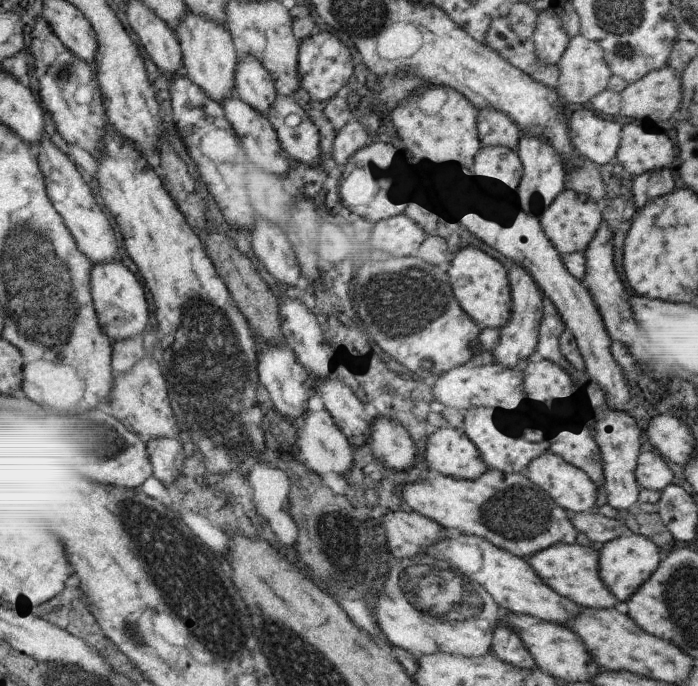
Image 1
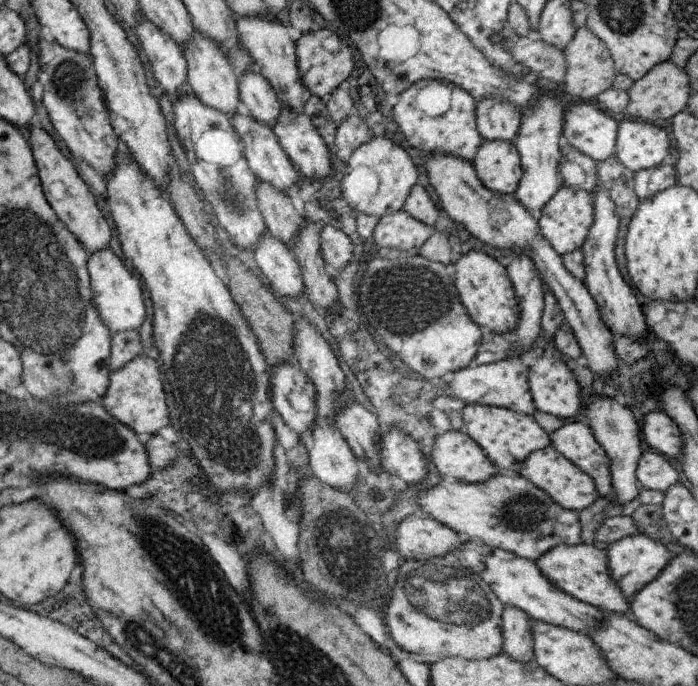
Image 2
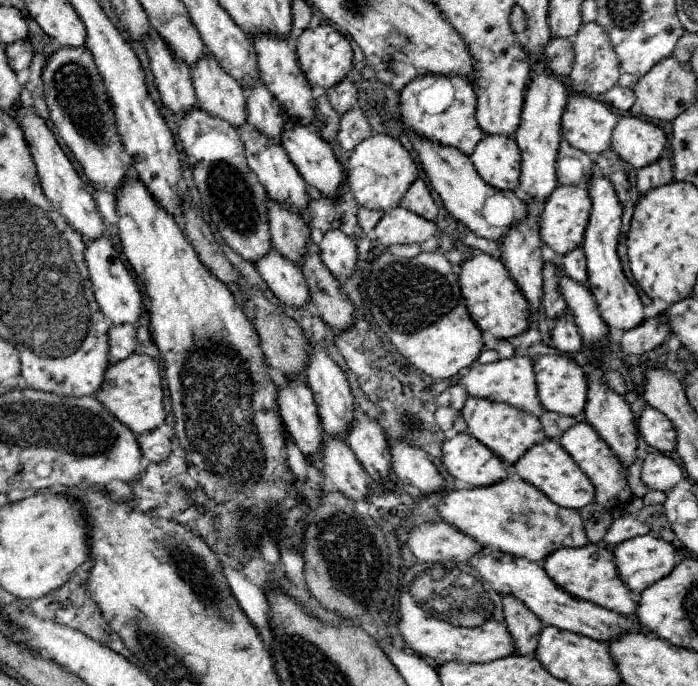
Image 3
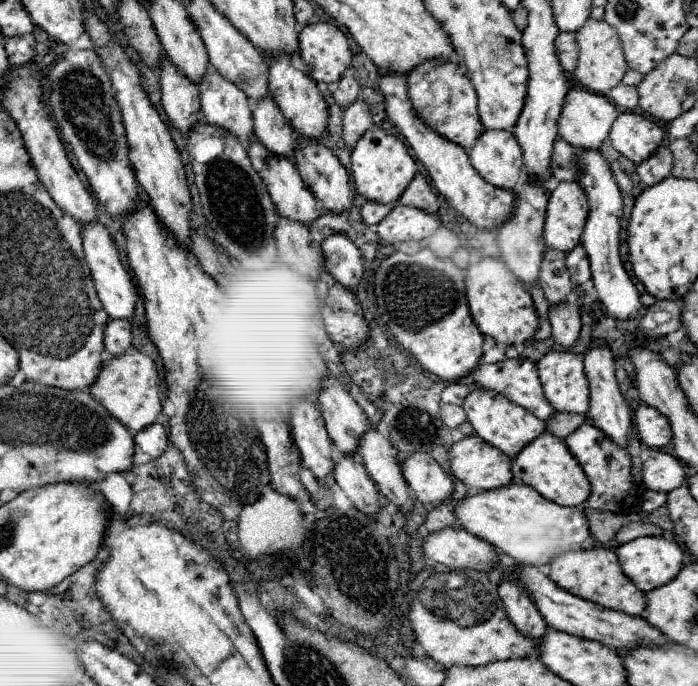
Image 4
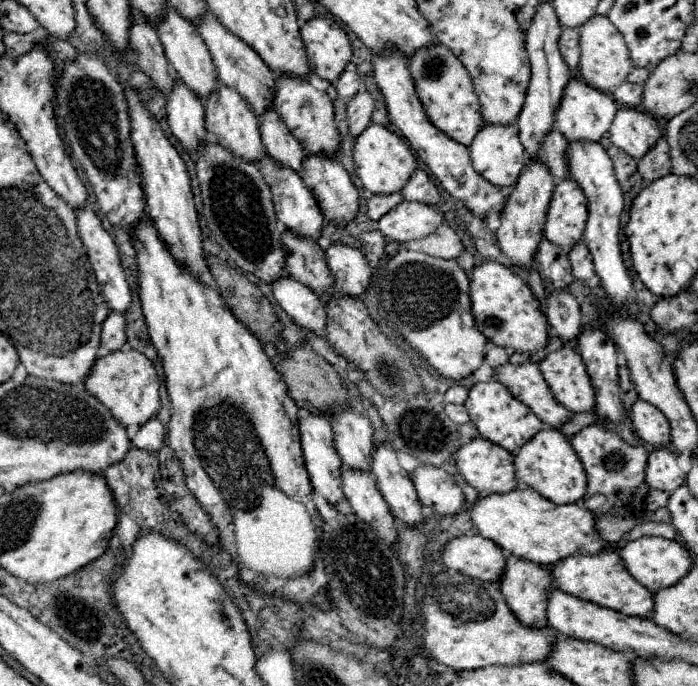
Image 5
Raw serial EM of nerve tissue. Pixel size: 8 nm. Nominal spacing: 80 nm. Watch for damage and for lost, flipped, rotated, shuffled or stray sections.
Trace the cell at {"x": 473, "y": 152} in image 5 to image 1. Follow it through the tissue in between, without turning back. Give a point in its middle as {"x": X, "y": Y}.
{"x": 497, "y": 170}

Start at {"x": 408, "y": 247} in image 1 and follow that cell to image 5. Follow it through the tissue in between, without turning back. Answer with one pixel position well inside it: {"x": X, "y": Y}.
{"x": 409, "y": 220}

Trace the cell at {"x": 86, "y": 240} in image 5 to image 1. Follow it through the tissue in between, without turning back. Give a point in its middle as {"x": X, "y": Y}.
{"x": 120, "y": 297}

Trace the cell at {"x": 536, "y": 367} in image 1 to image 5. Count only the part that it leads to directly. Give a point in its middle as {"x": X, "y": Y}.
{"x": 564, "y": 371}

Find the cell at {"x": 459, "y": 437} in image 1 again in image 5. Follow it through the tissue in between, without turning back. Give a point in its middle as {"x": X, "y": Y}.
{"x": 490, "y": 469}

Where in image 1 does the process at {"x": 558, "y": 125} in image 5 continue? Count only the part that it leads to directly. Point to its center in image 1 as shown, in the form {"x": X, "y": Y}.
{"x": 592, "y": 137}

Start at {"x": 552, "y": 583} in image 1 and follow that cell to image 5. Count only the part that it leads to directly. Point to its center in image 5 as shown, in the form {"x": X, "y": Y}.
{"x": 603, "y": 579}

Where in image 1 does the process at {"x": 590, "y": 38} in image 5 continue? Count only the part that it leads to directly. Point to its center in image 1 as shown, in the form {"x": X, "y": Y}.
{"x": 584, "y": 74}

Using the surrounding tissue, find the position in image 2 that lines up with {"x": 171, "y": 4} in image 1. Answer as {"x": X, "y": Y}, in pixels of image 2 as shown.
{"x": 171, "y": 4}

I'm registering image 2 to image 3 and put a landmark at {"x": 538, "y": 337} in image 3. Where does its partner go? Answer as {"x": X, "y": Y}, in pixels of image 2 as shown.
{"x": 538, "y": 337}

